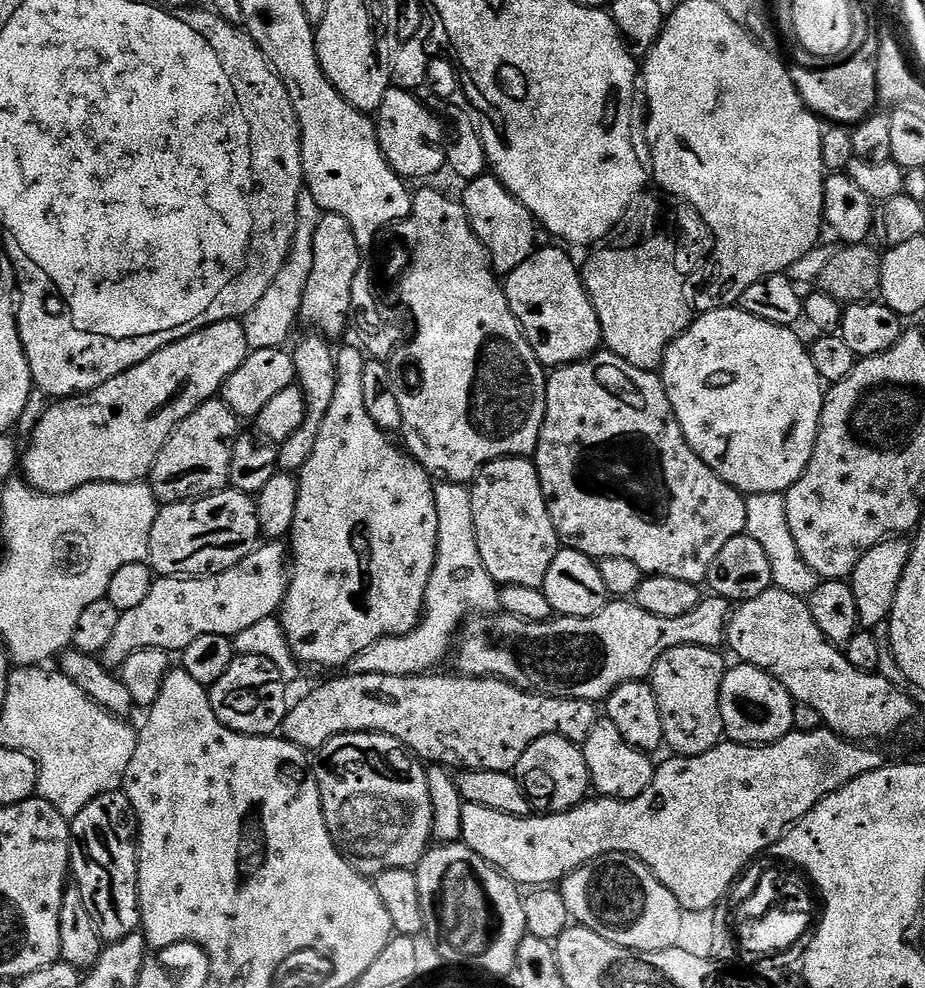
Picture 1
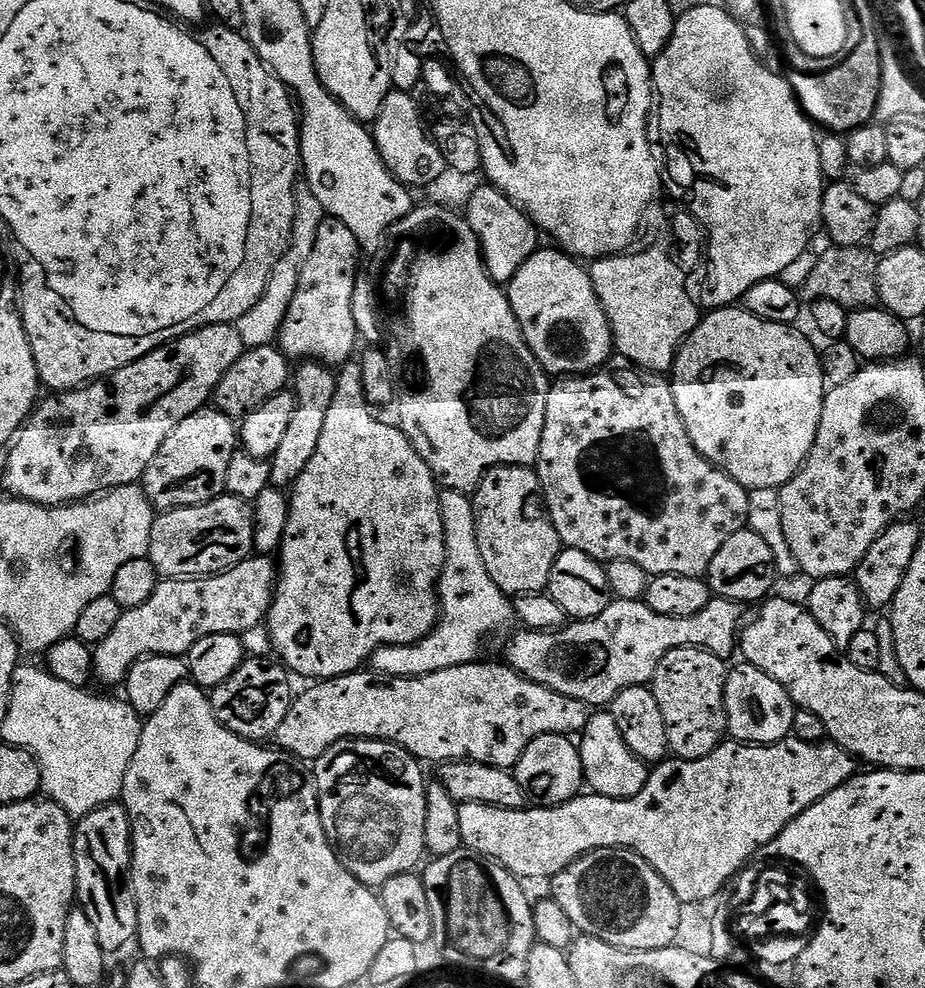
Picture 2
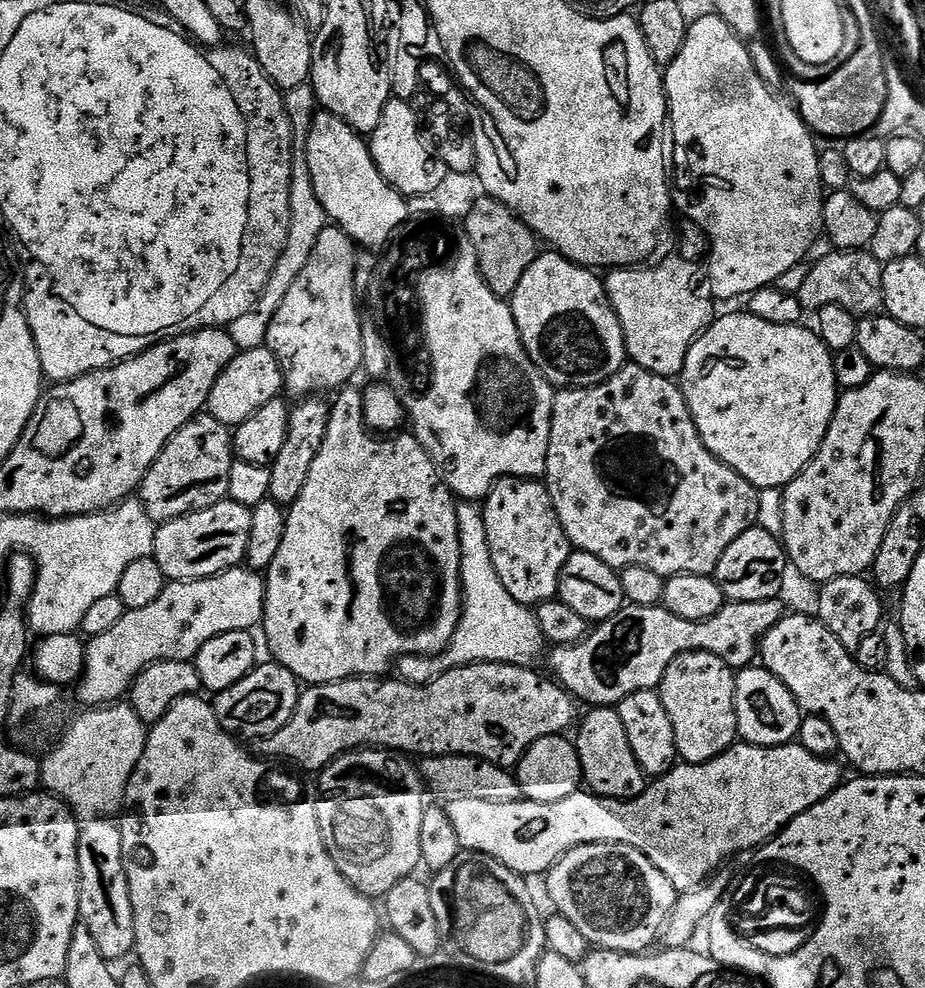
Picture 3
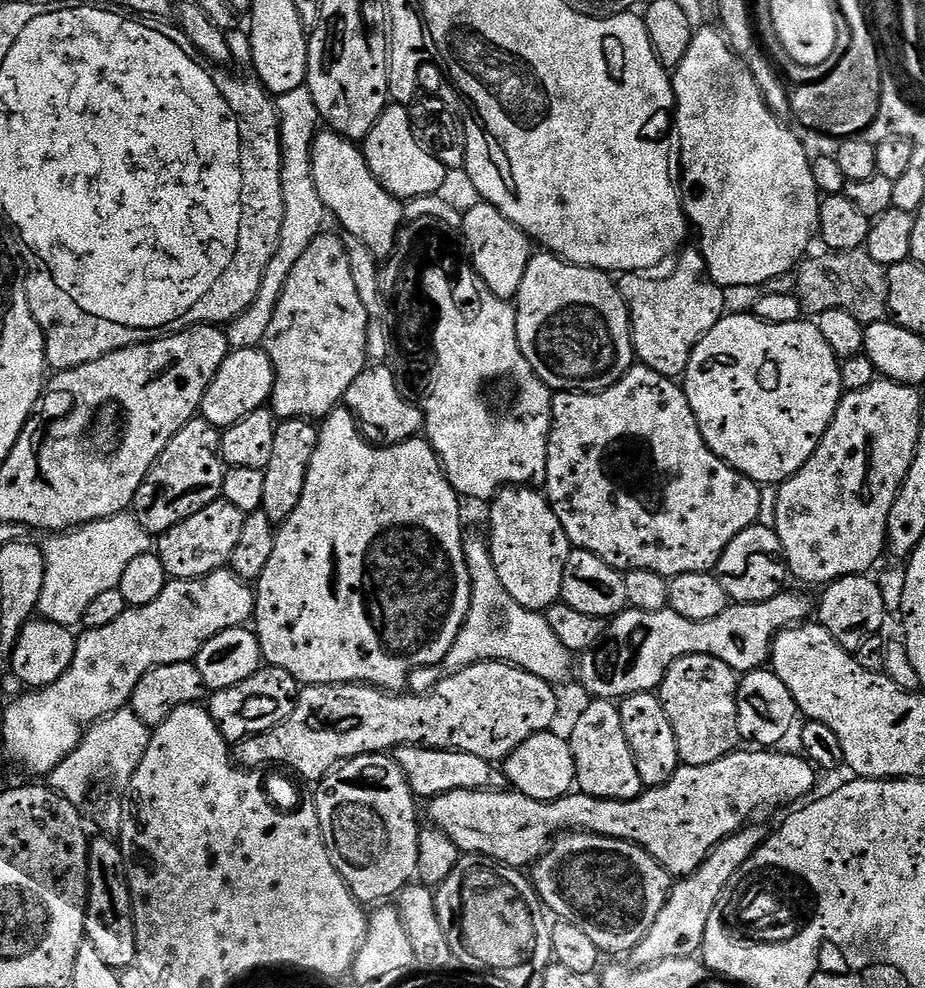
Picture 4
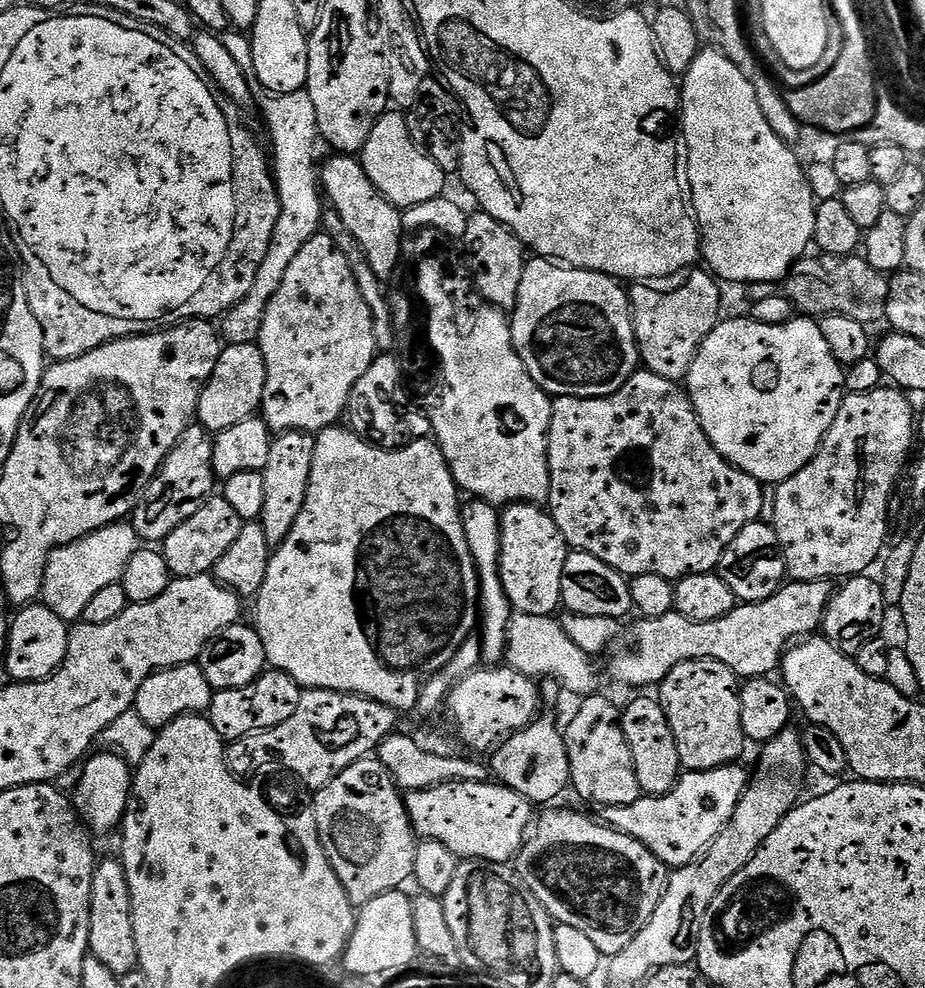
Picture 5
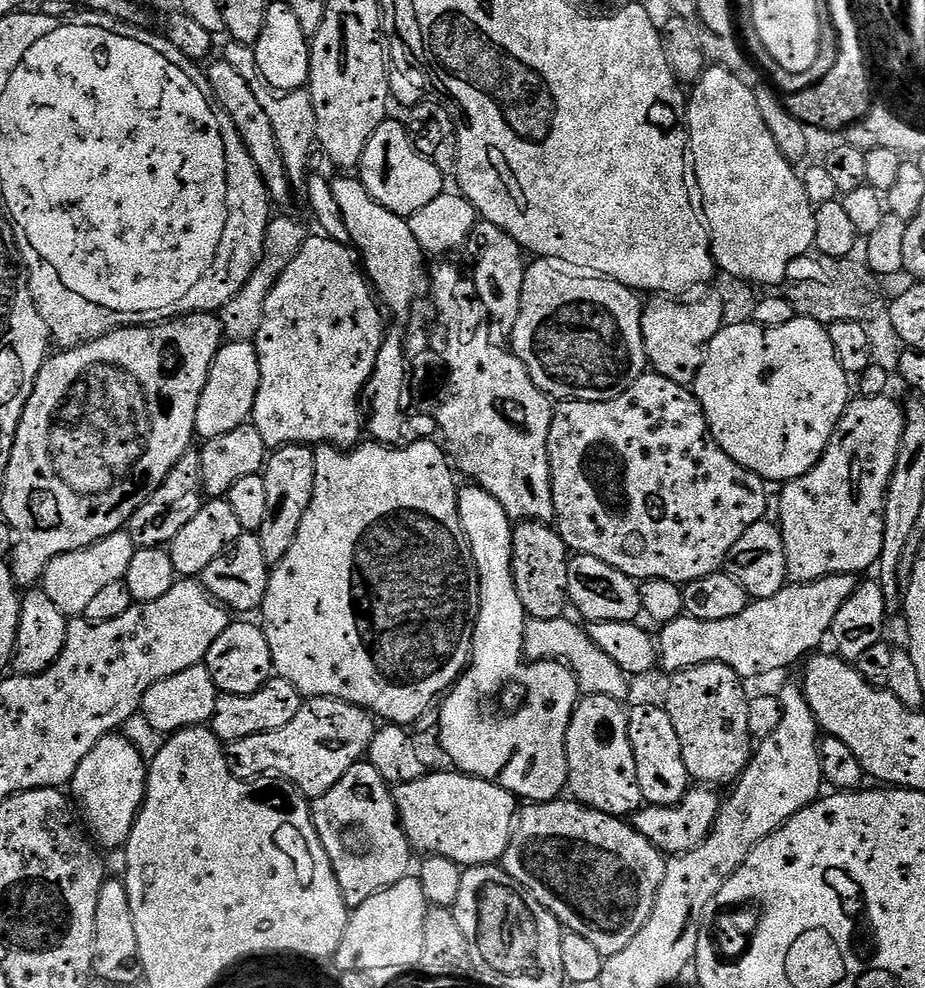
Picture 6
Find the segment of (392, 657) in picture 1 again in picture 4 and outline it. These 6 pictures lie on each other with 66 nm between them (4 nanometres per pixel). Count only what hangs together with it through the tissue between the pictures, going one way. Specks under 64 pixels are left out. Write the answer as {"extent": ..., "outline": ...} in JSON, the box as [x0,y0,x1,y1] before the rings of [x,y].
{"extent":[407,535,573,696],"outline":[[[465,535],[464,557],[472,583],[466,622],[462,630],[458,630],[458,638],[454,638],[454,646],[450,646],[450,654],[446,654],[442,662],[412,669],[412,673],[408,675],[407,691],[426,696],[431,688],[438,686],[438,682],[486,660],[502,660],[505,664],[513,664],[553,686],[561,686],[571,676],[573,679],[573,653],[568,652],[554,634],[554,630],[550,630],[550,622],[546,622],[544,612],[532,612],[529,608],[518,606],[518,602],[514,602],[514,598],[506,594],[506,590],[498,582],[487,539],[483,535]]]}

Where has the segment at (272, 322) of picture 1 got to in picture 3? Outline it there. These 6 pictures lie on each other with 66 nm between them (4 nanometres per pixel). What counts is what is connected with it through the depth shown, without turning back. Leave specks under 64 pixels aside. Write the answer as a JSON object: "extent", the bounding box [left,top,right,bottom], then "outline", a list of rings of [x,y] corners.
{"extent":[226,155,329,352],"outline":[[[293,155],[292,181],[289,182],[289,192],[290,226],[288,227],[288,237],[284,243],[282,254],[276,259],[276,265],[273,266],[272,273],[268,276],[268,281],[264,287],[264,292],[260,295],[256,305],[246,314],[242,314],[242,318],[234,318],[234,322],[227,325],[226,328],[234,342],[234,346],[242,352],[265,347],[268,338],[268,327],[278,310],[278,306],[282,306],[282,298],[286,298],[286,290],[290,290],[290,286],[294,284],[294,278],[298,276],[302,266],[310,258],[318,234],[322,234],[322,230],[329,223],[322,202],[318,202],[318,194],[314,194],[314,182],[310,178],[308,162],[303,155]]]}

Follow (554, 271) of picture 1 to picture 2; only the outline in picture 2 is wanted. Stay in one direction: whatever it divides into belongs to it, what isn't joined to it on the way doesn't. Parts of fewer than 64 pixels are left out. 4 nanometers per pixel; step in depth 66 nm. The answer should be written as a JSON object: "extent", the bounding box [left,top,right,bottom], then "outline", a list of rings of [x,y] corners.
{"extent":[508,247,614,377],"outline":[[[541,247],[525,262],[522,270],[518,270],[518,274],[514,274],[514,278],[508,281],[508,301],[518,318],[524,341],[549,377],[583,376],[605,367],[611,361],[608,359],[614,356],[610,322],[592,285],[591,271],[579,259],[569,256],[559,247],[551,247]]]}

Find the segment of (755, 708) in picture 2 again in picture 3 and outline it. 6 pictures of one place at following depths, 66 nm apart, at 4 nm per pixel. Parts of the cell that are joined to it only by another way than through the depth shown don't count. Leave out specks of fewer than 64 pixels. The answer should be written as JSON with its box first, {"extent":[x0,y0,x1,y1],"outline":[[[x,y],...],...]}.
{"extent":[734,666,800,748],"outline":[[[749,666],[736,672],[734,710],[736,731],[745,744],[773,748],[779,744],[791,744],[800,735],[800,705],[790,694],[790,690],[786,690],[782,681],[763,666]]]}

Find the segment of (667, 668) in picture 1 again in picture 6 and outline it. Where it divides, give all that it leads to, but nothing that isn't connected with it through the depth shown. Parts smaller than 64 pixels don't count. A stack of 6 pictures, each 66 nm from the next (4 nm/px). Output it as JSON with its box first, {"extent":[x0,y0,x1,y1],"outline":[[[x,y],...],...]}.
{"extent":[666,664,754,786],"outline":[[[699,664],[693,668],[683,668],[681,672],[675,673],[669,680],[672,681],[668,684],[668,701],[666,701],[666,707],[670,714],[670,722],[674,722],[674,730],[678,730],[678,742],[682,746],[682,762],[686,762],[686,770],[689,777],[704,786],[720,786],[716,784],[728,783],[728,785],[731,785],[733,782],[739,780],[745,766],[751,760],[754,751],[754,738],[750,734],[750,722],[748,721],[748,701],[750,696],[749,693],[744,693],[745,681],[733,668],[725,664]]]}

